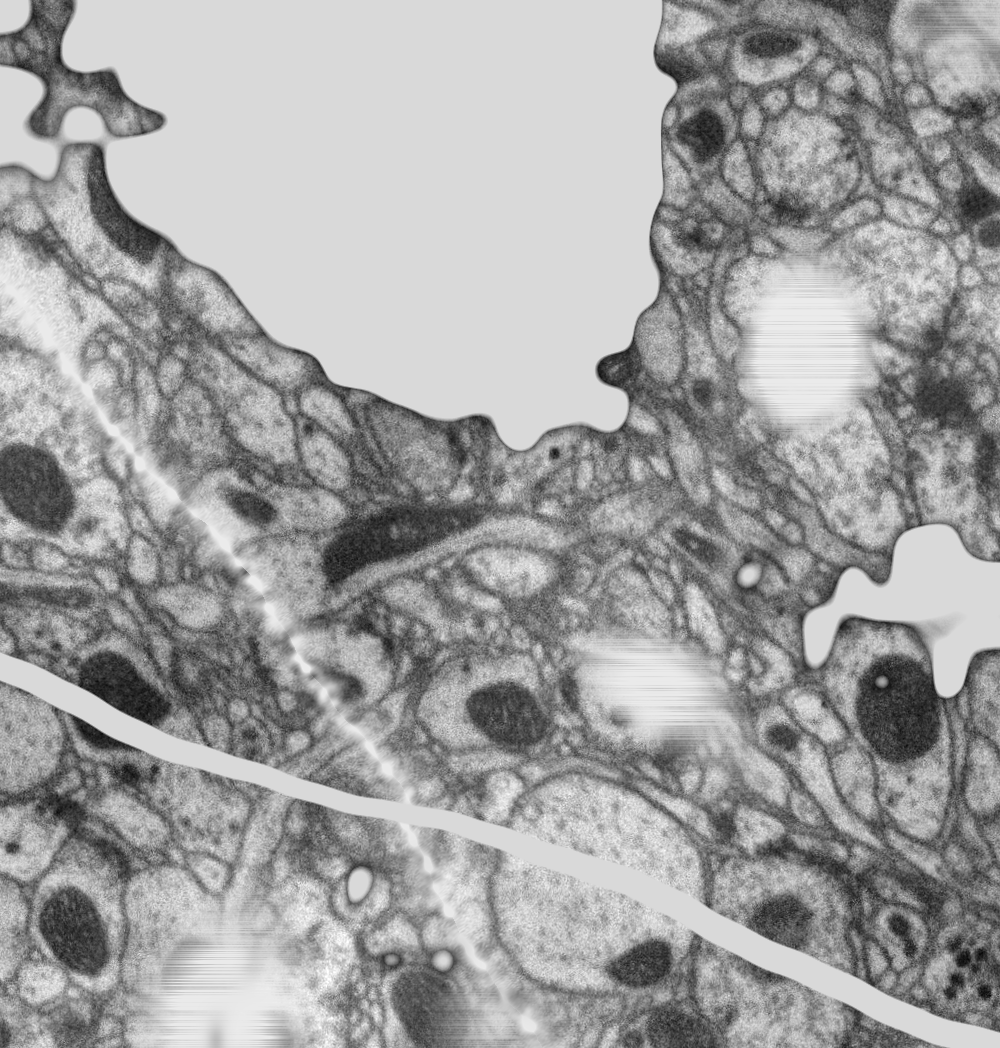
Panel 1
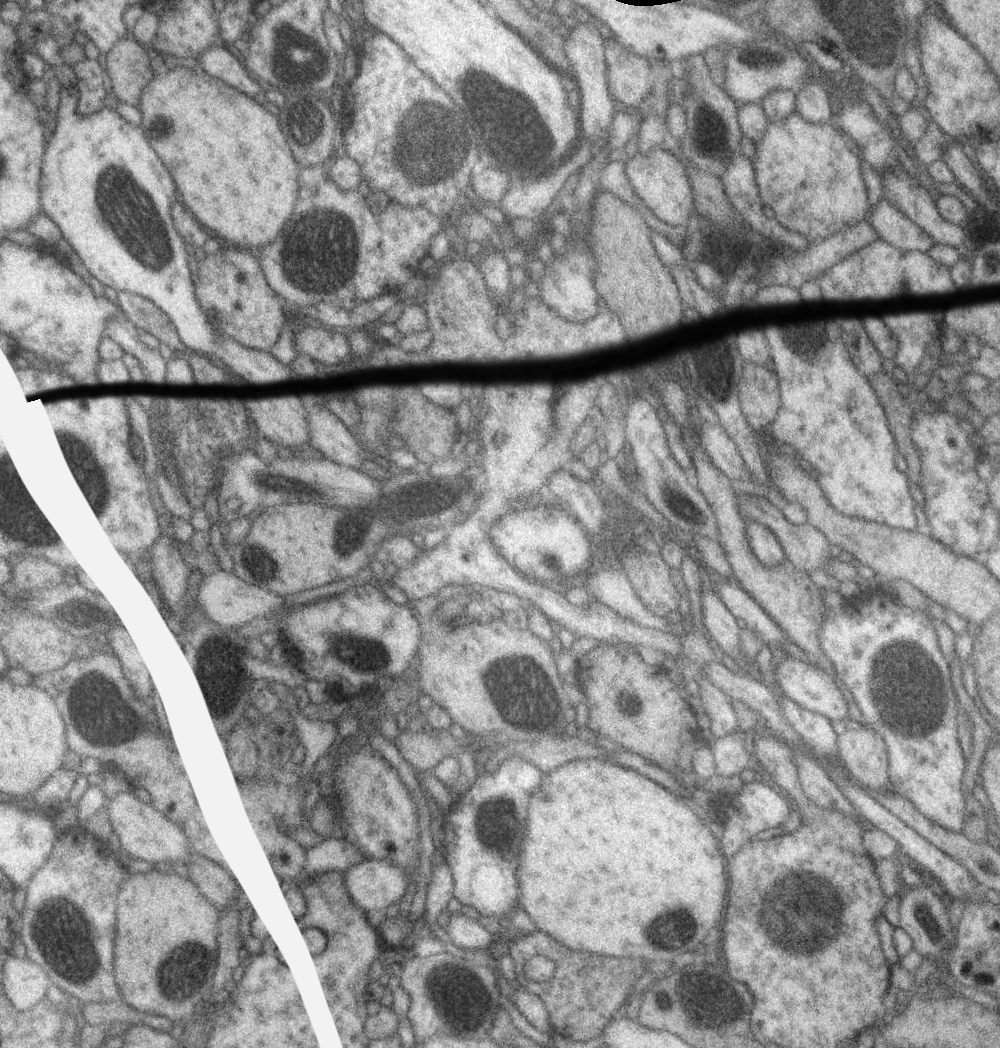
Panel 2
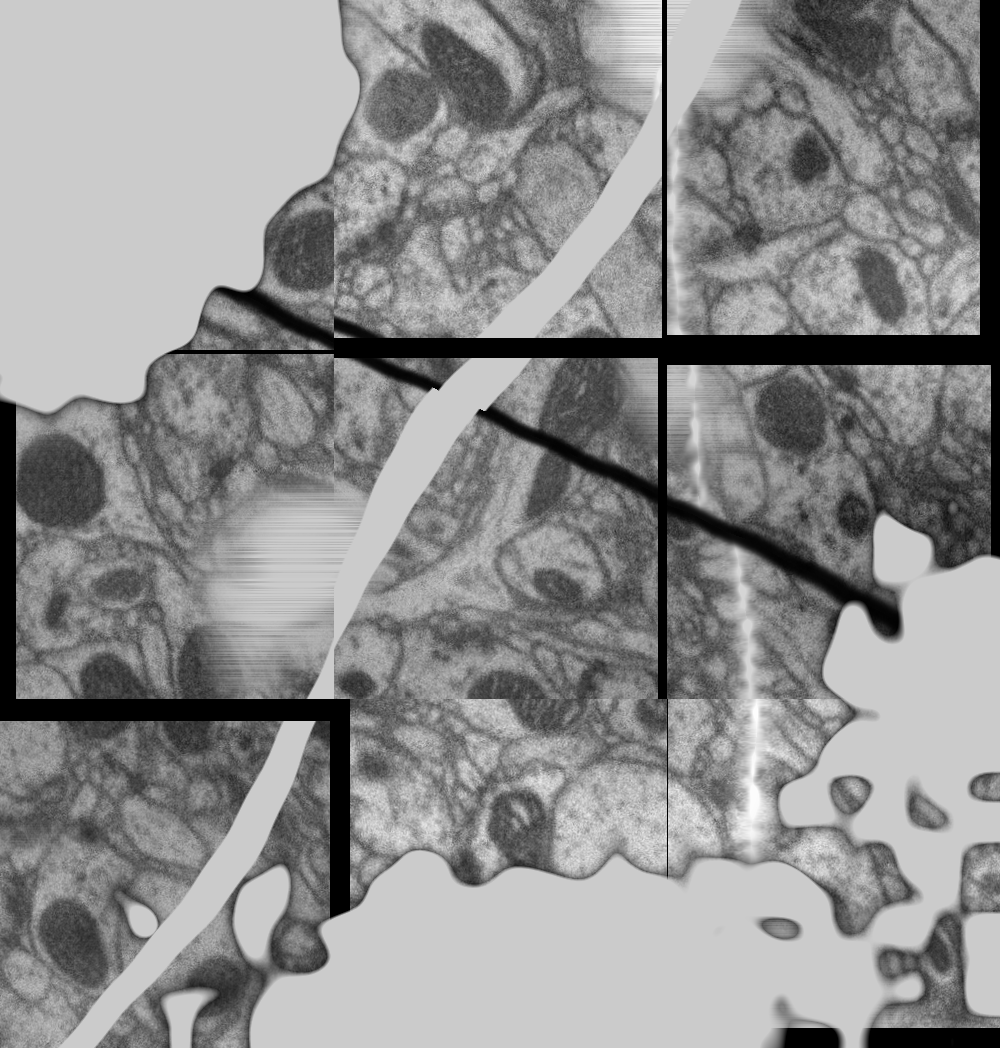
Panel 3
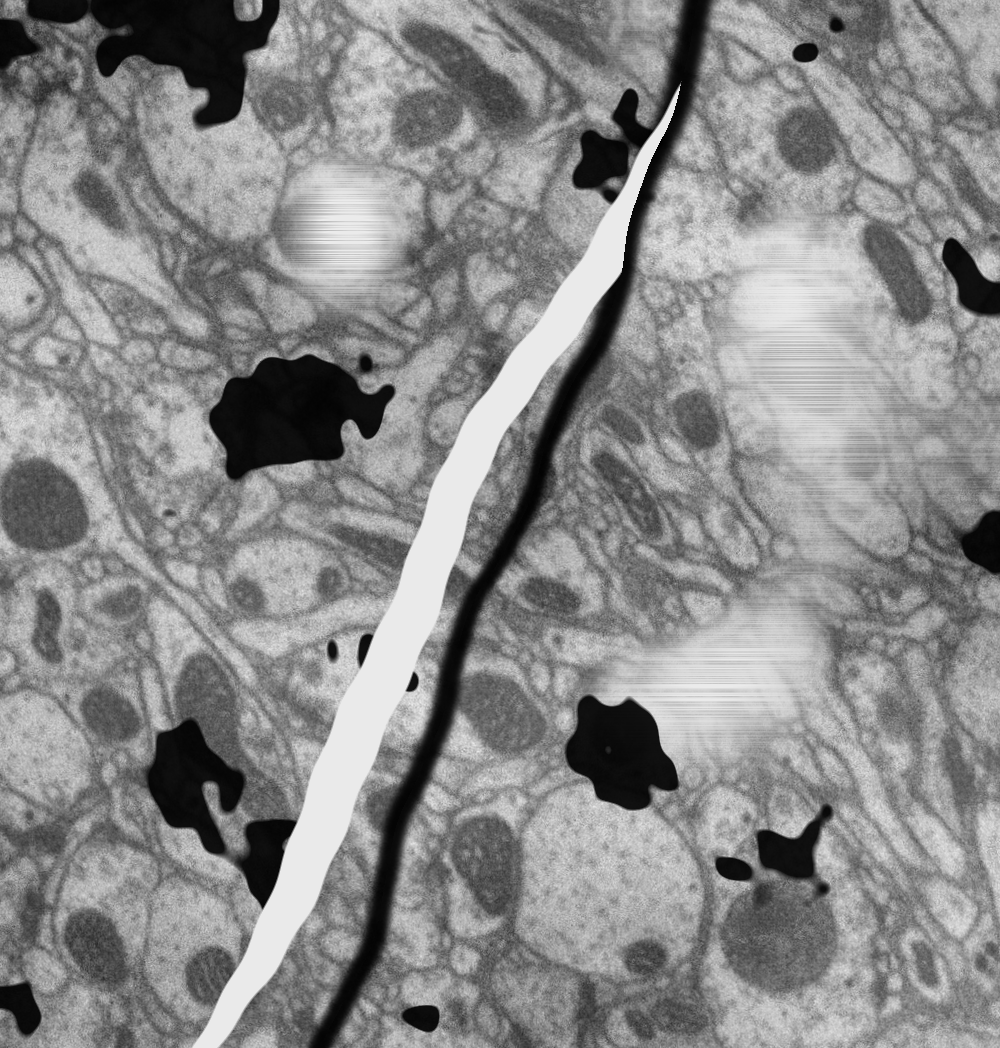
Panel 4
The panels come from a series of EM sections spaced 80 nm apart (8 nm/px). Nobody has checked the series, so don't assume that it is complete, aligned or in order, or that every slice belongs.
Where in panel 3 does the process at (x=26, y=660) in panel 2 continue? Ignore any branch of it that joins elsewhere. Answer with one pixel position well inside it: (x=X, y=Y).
(x=36, y=596)

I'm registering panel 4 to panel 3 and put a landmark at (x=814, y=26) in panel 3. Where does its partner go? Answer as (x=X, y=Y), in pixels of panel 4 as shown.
(x=810, y=11)

